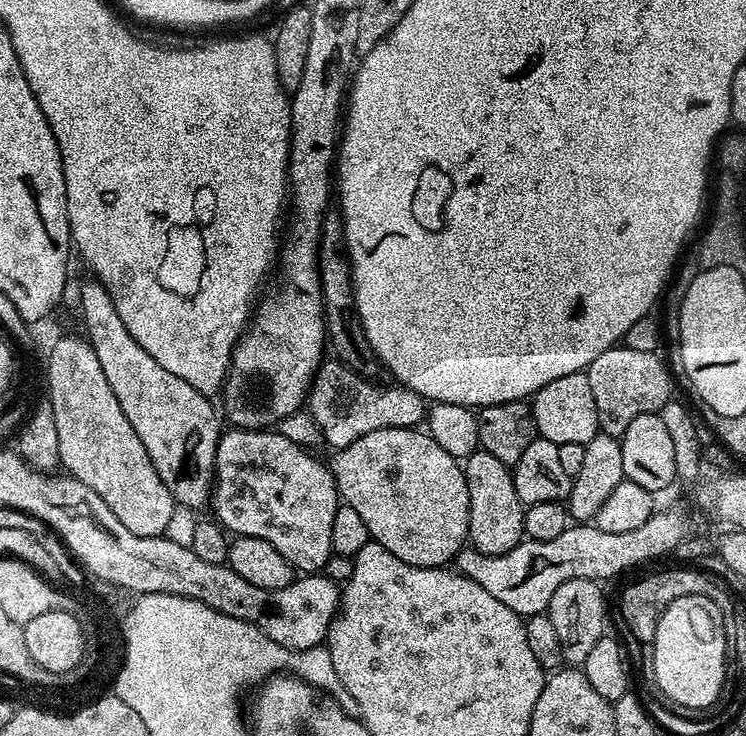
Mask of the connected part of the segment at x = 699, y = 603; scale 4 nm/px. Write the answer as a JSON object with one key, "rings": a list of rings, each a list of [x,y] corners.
{"rings":[[[700,596],[670,600],[668,608],[658,622],[656,641],[651,644],[650,652],[652,652],[650,664],[654,668],[657,685],[662,686],[662,690],[674,702],[688,707],[708,707],[719,697],[721,681],[726,676],[728,639],[724,637],[722,631],[720,610],[714,608],[708,600],[703,600]]]}

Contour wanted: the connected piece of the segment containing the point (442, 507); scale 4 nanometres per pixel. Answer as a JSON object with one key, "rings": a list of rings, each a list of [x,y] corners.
{"rings":[[[404,427],[372,430],[350,446],[337,449],[333,456],[330,467],[337,493],[343,503],[361,515],[375,543],[419,568],[445,567],[460,554],[468,540],[469,486],[459,459],[446,452],[427,431]]]}

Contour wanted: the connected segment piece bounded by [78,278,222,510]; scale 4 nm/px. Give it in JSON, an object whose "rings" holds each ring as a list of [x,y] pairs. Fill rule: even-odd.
{"rings":[[[88,278],[83,281],[81,288],[82,304],[78,316],[84,319],[84,328],[88,331],[86,339],[92,345],[94,354],[98,354],[102,374],[106,374],[106,382],[110,382],[110,390],[114,390],[114,398],[118,398],[118,406],[122,406],[122,414],[126,414],[130,426],[134,426],[134,434],[138,434],[142,446],[146,446],[146,454],[150,454],[150,462],[154,462],[158,478],[166,482],[177,505],[200,510],[203,504],[205,507],[211,501],[216,475],[216,447],[222,435],[217,405],[215,408],[208,401],[211,399],[205,393],[194,390],[190,382],[170,374],[170,370],[162,370],[162,366],[158,366],[158,362],[154,362],[154,358],[150,358],[150,354],[146,354],[146,350],[142,350],[142,346],[130,338],[126,324],[114,310],[114,300],[110,298],[106,286],[102,286],[95,278]]]}

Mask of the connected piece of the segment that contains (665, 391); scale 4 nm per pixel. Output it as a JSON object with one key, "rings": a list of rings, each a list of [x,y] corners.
{"rings":[[[617,346],[606,350],[606,354],[598,354],[586,371],[590,390],[594,393],[594,406],[598,406],[600,432],[605,436],[623,436],[626,426],[630,426],[634,418],[651,412],[659,413],[674,396],[672,376],[656,352]]]}

